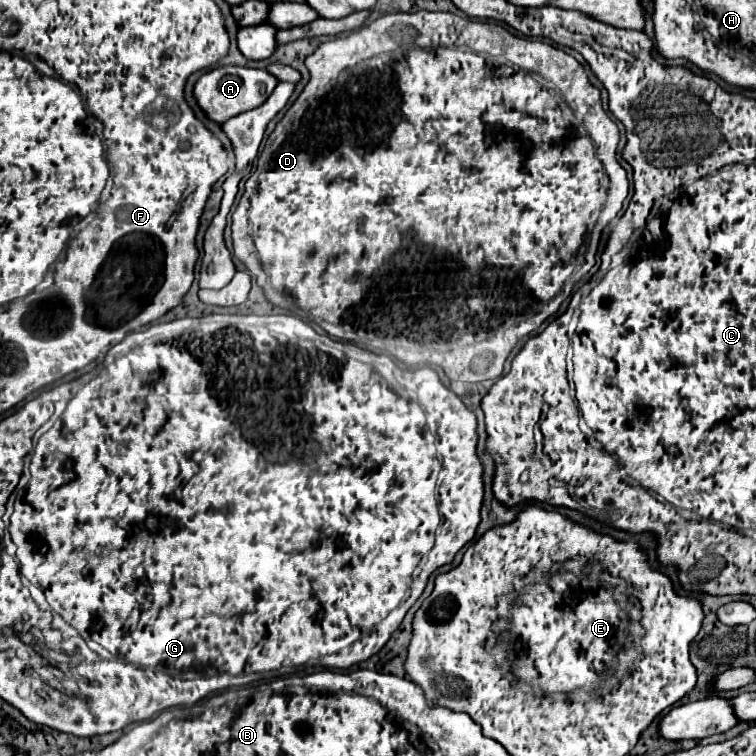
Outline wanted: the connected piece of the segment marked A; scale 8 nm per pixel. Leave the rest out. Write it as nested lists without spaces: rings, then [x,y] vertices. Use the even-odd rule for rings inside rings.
[[[217,67],[207,71],[205,75],[199,77],[199,81],[195,83],[195,97],[199,107],[207,113],[209,119],[217,121],[217,123],[225,123],[227,119],[247,111],[247,109],[255,109],[261,103],[267,101],[267,97],[273,93],[273,89],[277,87],[277,77],[273,77],[271,73],[267,73],[265,69],[251,69],[251,67]]]

